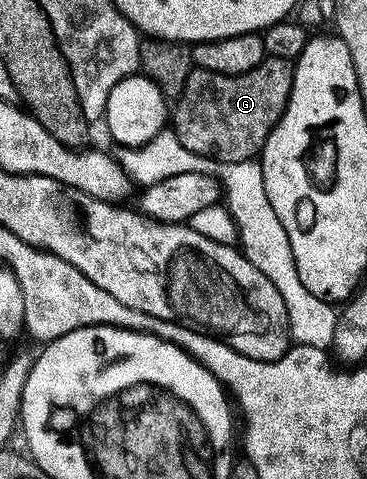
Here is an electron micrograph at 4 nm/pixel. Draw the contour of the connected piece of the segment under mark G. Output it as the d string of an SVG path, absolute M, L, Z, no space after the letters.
M267 57L252 73L236 78L194 70L172 115L172 131L184 149L218 163L257 160L290 104L294 69L289 59Z

